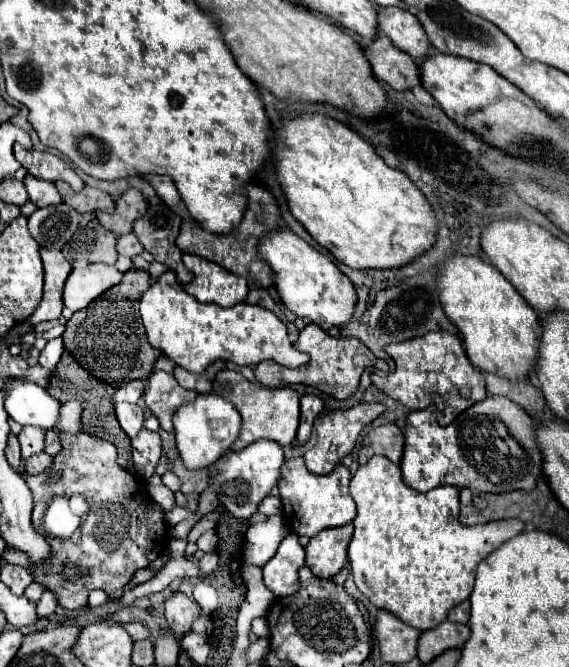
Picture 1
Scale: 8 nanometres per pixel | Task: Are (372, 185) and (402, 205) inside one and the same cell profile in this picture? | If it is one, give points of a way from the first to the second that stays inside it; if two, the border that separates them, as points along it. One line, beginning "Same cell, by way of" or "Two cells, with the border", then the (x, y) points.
Same cell, by way of (400, 197)

